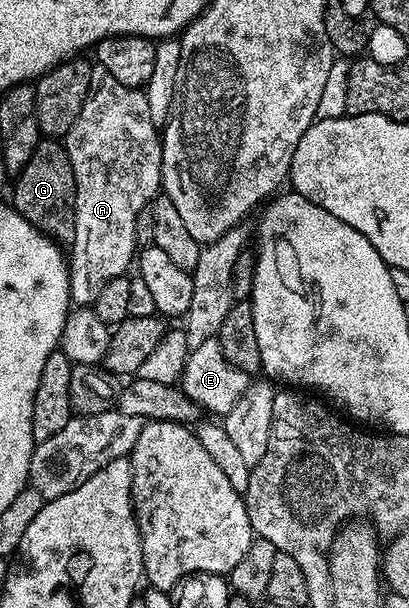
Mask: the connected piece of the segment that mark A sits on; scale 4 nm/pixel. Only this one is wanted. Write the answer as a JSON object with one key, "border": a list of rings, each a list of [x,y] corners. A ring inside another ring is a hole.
{"border":[[[96,66],[91,73],[91,88],[87,90],[87,96],[81,105],[81,113],[77,113],[77,121],[73,121],[73,125],[68,129],[65,136],[65,146],[75,174],[75,238],[70,240],[69,243],[69,270],[71,272],[69,289],[71,290],[71,301],[75,307],[91,307],[95,302],[97,293],[101,293],[105,281],[113,281],[118,275],[127,275],[129,271],[127,266],[130,263],[132,266],[133,260],[136,258],[135,226],[137,225],[137,213],[141,213],[141,209],[145,209],[160,194],[161,149],[163,144],[160,132],[153,125],[153,117],[149,113],[146,94],[134,87],[121,85],[121,81],[116,81],[112,75],[105,73],[103,67]]]}

